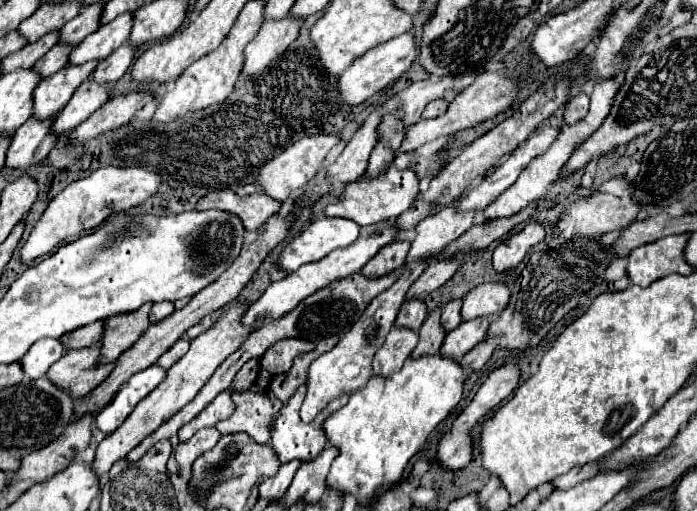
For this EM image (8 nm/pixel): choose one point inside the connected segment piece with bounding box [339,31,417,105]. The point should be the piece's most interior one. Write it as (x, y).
(387, 62)

